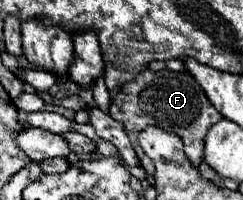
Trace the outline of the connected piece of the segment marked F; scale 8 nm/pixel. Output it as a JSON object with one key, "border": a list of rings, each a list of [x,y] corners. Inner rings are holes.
{"border":[[[146,69],[146,71],[138,73],[132,81],[124,83],[120,87],[118,95],[110,103],[110,115],[116,121],[124,123],[134,149],[138,149],[136,137],[146,125],[154,125],[164,131],[180,135],[184,141],[184,151],[194,165],[198,165],[202,161],[204,137],[206,137],[208,129],[216,121],[222,119],[222,115],[208,101],[206,93],[200,89],[200,85],[196,83],[196,79],[190,73],[184,73],[184,71],[176,73],[170,69],[162,69],[162,71]]]}

